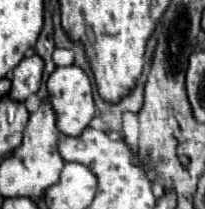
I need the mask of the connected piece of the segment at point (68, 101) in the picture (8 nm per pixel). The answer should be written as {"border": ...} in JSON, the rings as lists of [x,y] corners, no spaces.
{"border":[[[79,66],[55,68],[47,88],[57,114],[57,128],[67,136],[79,136],[95,118],[93,88],[87,74]]]}

